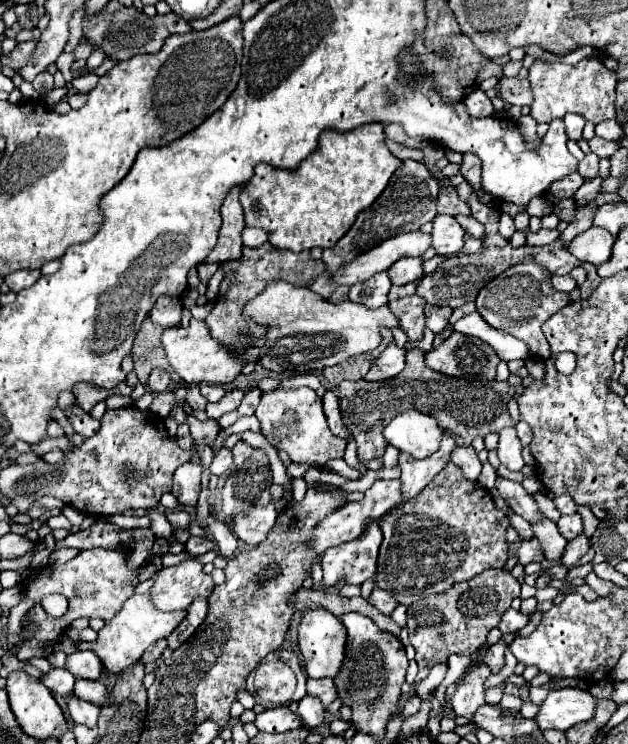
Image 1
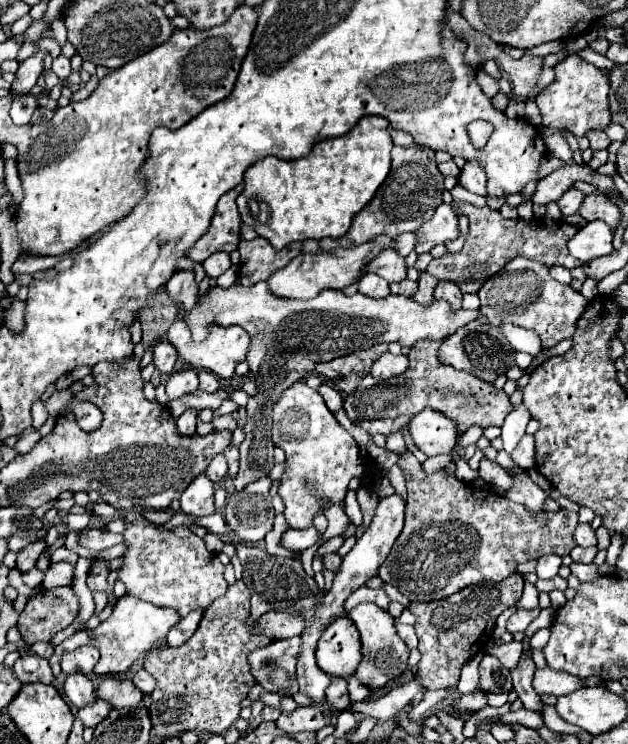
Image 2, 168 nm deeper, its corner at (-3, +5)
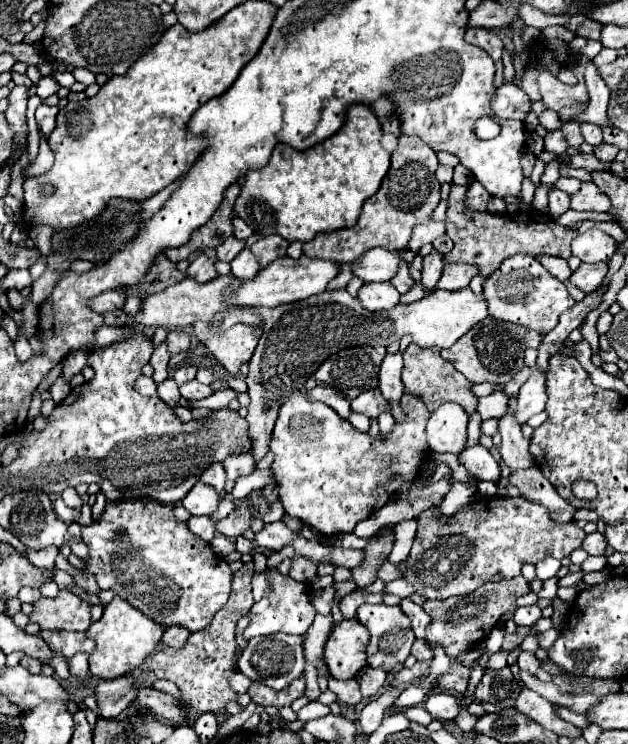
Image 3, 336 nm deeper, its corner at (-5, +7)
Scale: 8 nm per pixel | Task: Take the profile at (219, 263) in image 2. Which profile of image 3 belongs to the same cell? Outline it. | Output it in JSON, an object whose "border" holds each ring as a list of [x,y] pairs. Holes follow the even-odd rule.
{"border":[[[228,237],[222,245],[216,247],[216,251],[218,251],[218,259],[230,263],[230,261],[244,249],[244,245],[246,245],[246,241],[236,239],[236,237]]]}

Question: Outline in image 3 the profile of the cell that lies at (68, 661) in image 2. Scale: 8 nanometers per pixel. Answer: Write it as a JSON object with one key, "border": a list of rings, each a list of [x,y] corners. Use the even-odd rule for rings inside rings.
{"border":[[[40,631],[40,637],[50,645],[52,651],[64,653],[66,659],[70,659],[78,651],[92,653],[92,649],[96,647],[94,641],[86,637],[86,633],[74,633],[74,631]]]}

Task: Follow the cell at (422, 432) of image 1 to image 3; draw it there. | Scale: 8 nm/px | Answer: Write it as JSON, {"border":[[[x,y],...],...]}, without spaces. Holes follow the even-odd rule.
{"border":[[[446,403],[436,409],[428,421],[426,435],[434,453],[462,453],[466,449],[468,415],[456,403]]]}

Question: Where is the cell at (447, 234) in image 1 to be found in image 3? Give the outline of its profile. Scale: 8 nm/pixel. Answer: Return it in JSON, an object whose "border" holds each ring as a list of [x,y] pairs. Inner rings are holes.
{"border":[[[428,221],[428,223],[424,223],[424,225],[416,225],[414,229],[412,229],[412,239],[410,239],[410,243],[408,243],[408,249],[410,251],[414,251],[414,253],[418,253],[418,249],[422,247],[422,245],[426,245],[426,243],[432,243],[436,237],[440,237],[440,235],[444,235],[444,223],[442,221]]]}

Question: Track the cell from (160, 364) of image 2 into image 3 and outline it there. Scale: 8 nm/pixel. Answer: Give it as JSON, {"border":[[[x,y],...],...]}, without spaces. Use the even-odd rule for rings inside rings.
{"border":[[[174,329],[168,333],[168,349],[172,355],[180,353],[180,351],[186,351],[190,347],[190,335],[186,331],[180,331],[180,329]]]}

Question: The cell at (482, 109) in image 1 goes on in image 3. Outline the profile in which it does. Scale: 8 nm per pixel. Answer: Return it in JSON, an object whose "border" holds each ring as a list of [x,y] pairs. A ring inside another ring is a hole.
{"border":[[[514,83],[502,85],[496,89],[490,107],[498,119],[520,119],[524,121],[530,113],[530,97]]]}

